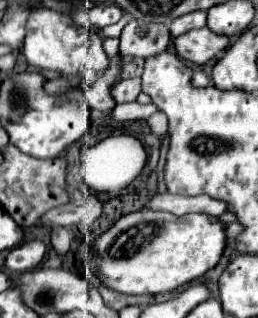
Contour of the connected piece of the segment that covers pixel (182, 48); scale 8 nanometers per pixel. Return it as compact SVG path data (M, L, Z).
M206 26L174 38L174 48L178 58L184 58L186 62L192 64L206 64L226 46L228 46L228 38L210 32Z

